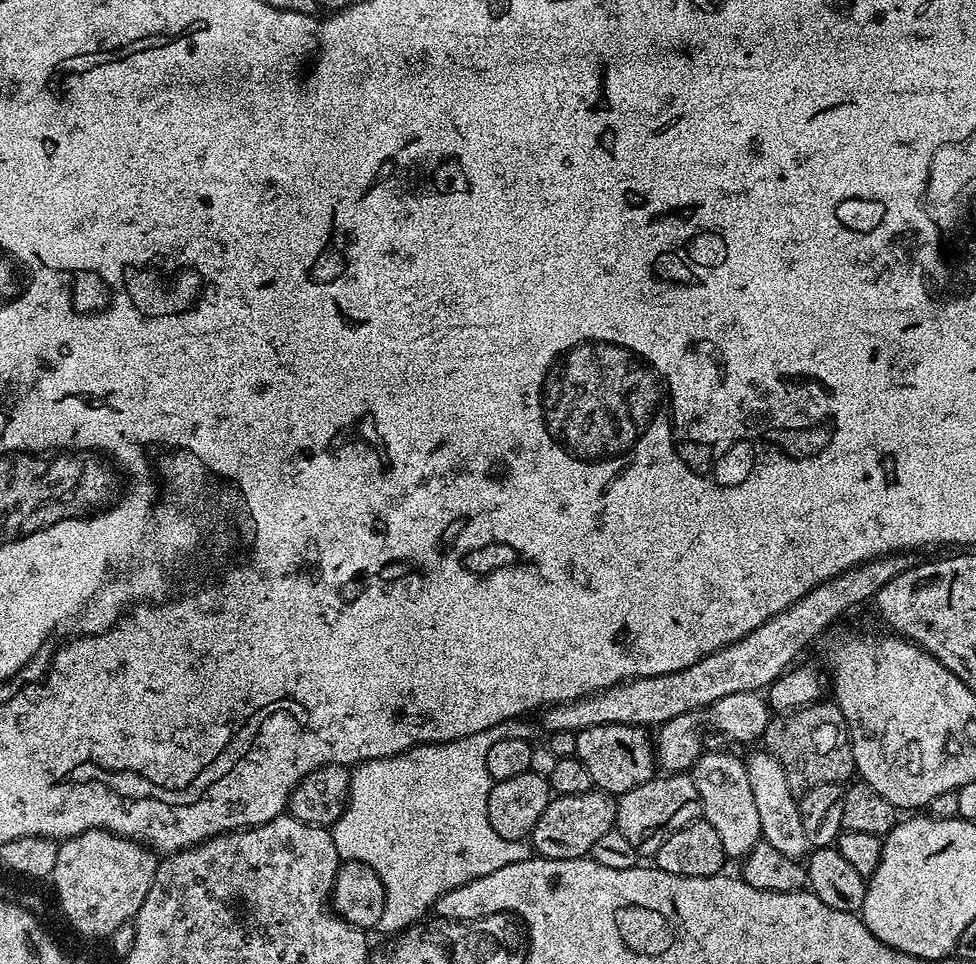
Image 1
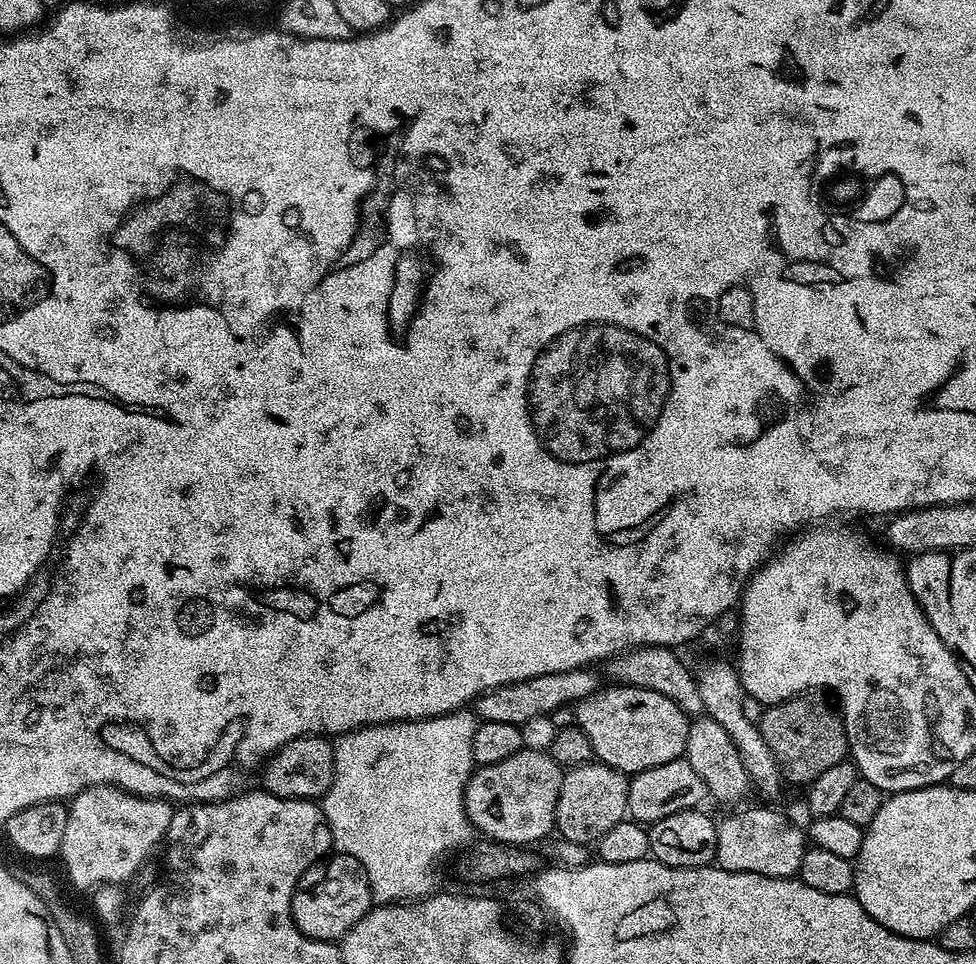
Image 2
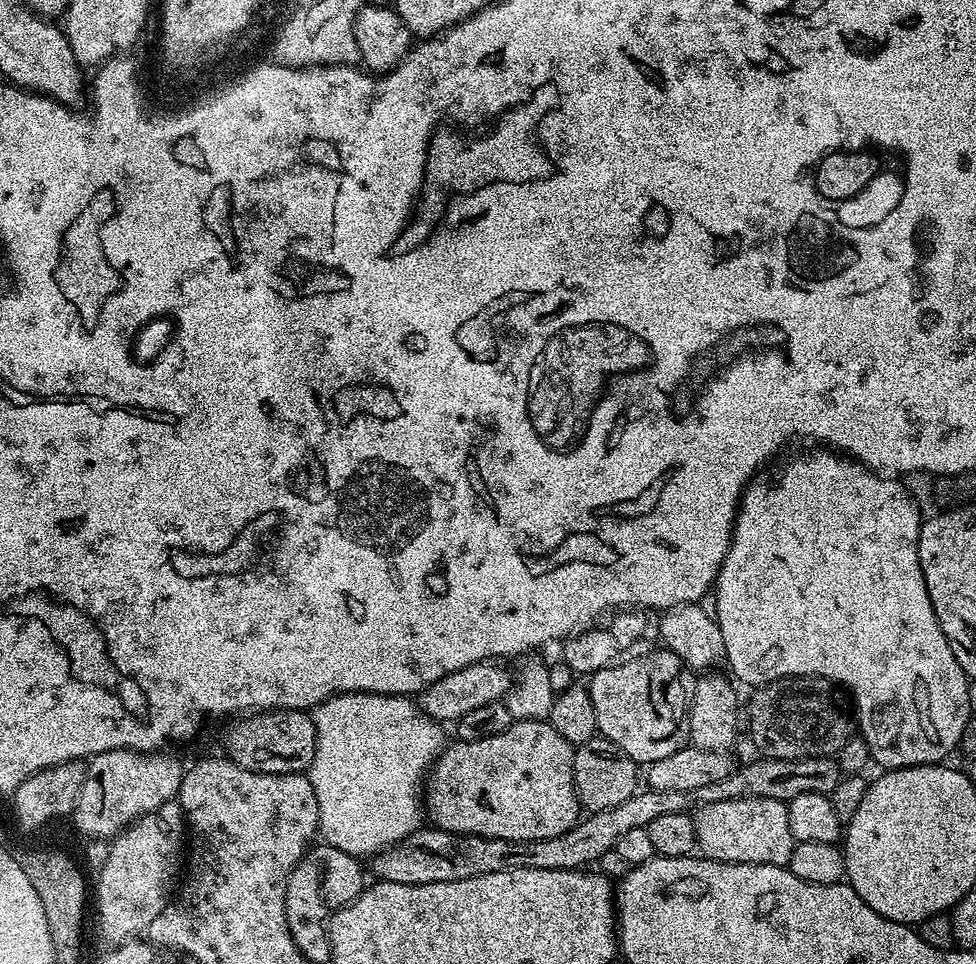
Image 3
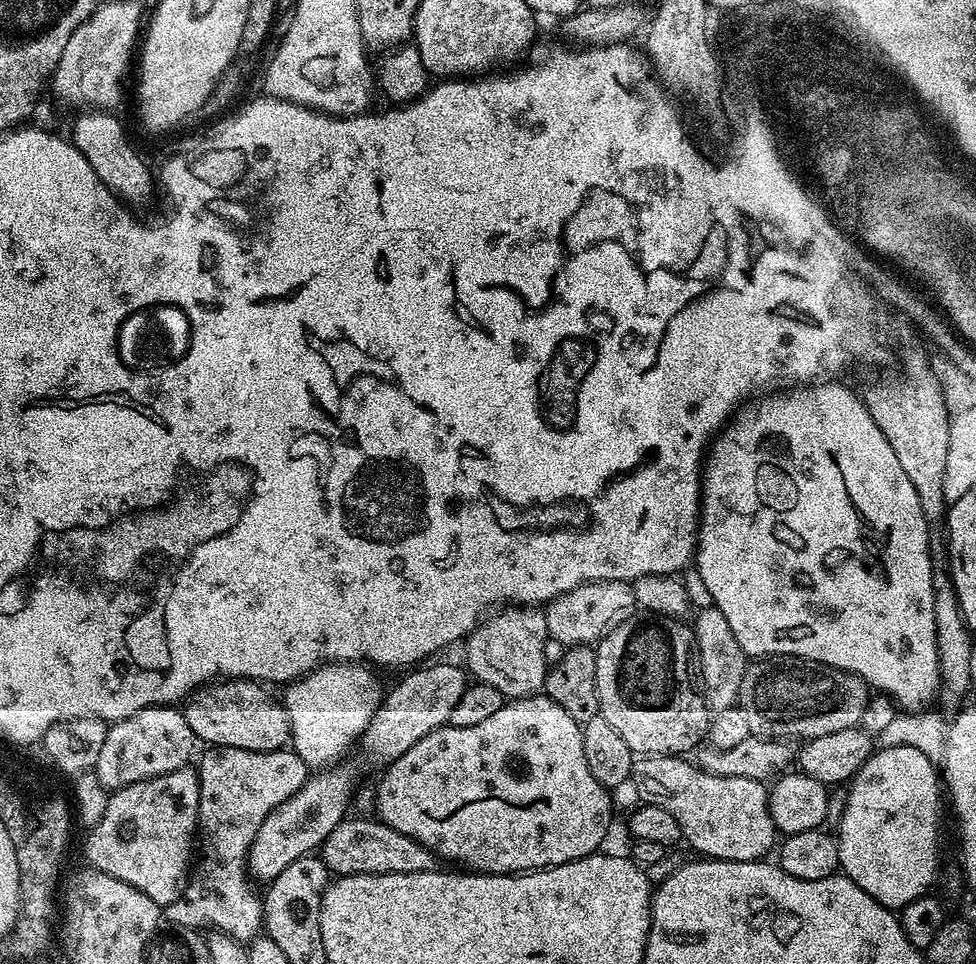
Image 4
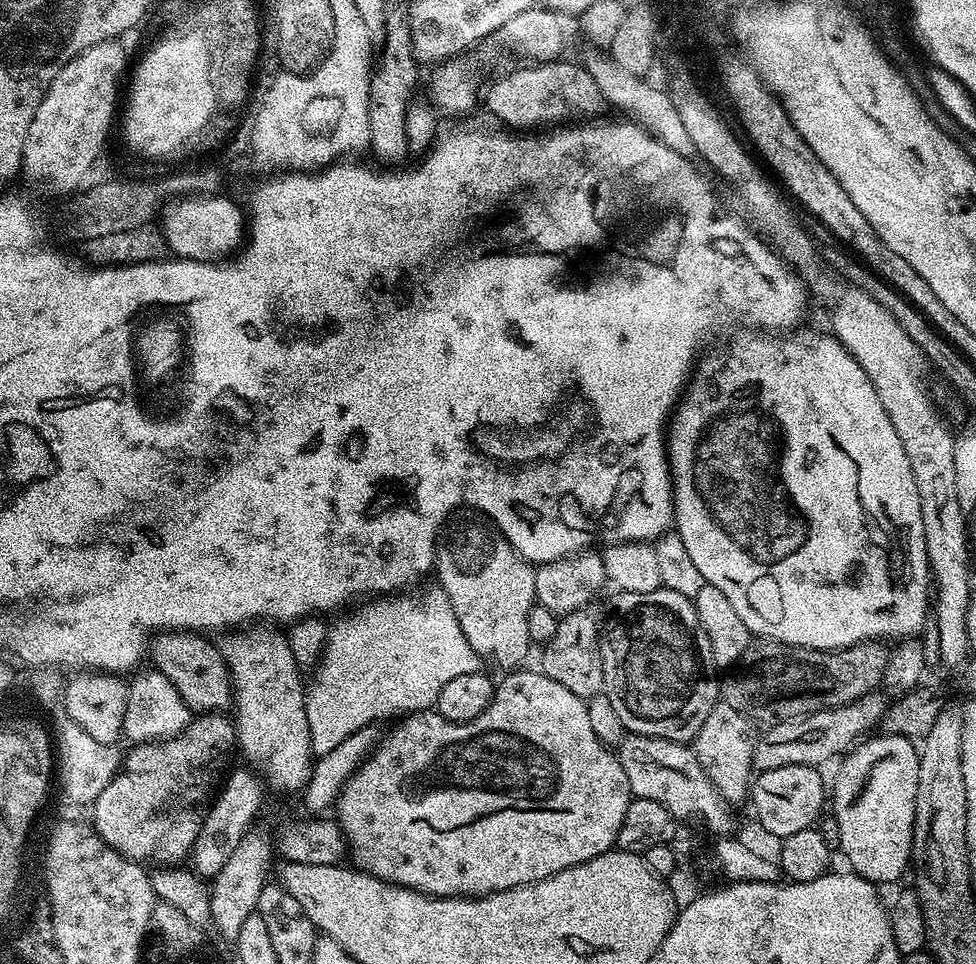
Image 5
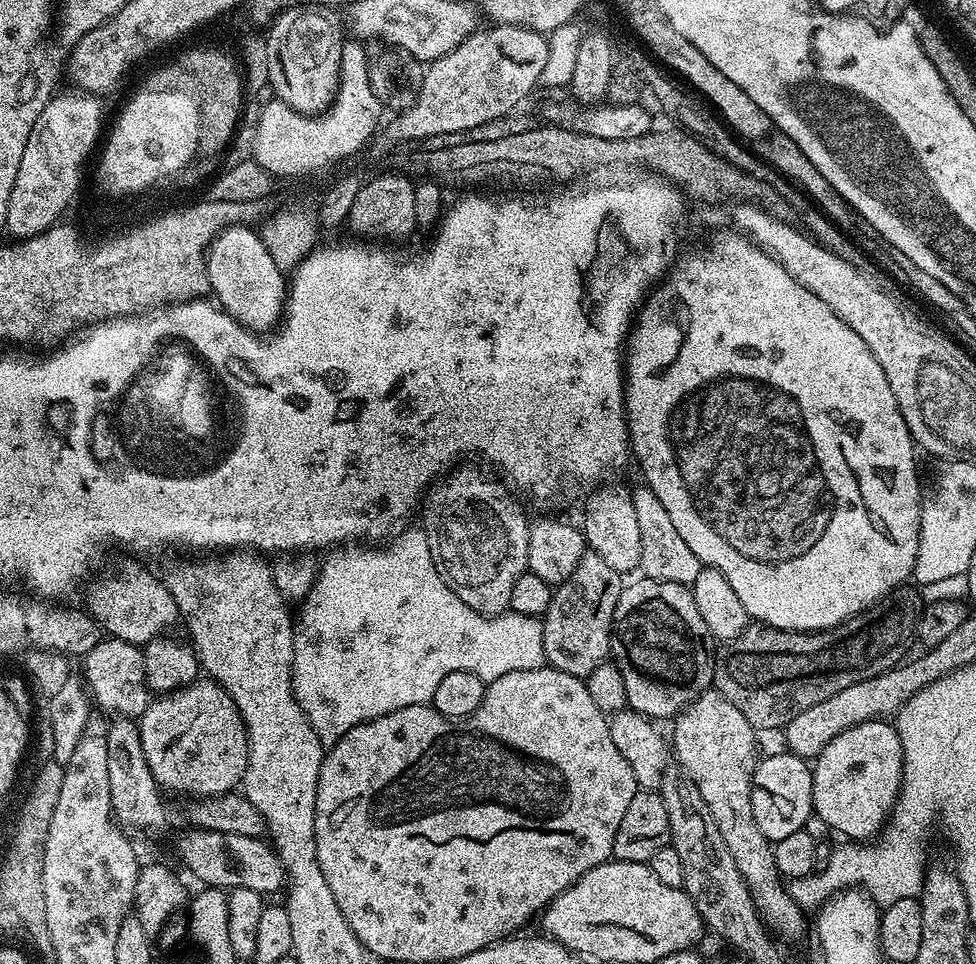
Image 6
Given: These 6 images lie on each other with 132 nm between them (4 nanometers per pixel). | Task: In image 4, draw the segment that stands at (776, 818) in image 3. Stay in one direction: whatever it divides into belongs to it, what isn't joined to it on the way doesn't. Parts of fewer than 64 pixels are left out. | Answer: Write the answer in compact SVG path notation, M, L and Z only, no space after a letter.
M683 755L637 759L630 780L636 783L643 803L662 806L676 819L681 837L701 857L750 862L767 857L767 852L777 847L778 833L768 805L769 789L759 780L715 776Z

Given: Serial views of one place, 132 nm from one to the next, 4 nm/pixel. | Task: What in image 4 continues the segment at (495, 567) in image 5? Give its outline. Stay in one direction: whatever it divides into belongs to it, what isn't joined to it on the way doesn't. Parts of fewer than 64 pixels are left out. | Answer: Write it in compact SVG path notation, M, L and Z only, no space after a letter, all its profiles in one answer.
M504 606L497 612L500 613L492 617L489 615L466 637L467 671L479 683L494 686L494 690L506 698L535 696L543 689L549 669L545 659L549 635L544 612L536 606Z

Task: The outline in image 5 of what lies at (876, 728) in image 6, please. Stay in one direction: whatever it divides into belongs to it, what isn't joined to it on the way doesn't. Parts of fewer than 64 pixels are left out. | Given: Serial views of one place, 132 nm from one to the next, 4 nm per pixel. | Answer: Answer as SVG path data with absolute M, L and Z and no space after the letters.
M872 734L861 739L839 761L840 769L837 770L836 777L830 780L830 812L835 816L841 834L839 851L848 859L847 867L871 884L892 884L907 868L909 871L912 864L914 798L918 798L919 761L917 745L907 736Z

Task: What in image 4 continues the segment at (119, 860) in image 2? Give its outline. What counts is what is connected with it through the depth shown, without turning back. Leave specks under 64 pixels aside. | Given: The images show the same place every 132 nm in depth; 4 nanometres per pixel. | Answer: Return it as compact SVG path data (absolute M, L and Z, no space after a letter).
M176 706L159 708L143 708L128 720L115 721L106 734L106 742L102 742L102 750L98 754L94 773L98 783L107 790L124 788L127 784L137 784L143 780L153 780L162 774L170 774L174 770L185 767L198 747L196 736L190 730L190 722L186 722L183 711Z

